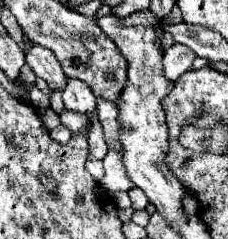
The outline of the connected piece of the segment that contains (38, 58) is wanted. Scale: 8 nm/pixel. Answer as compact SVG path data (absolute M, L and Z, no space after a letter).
M32 41L28 49L28 65L38 77L42 77L48 83L50 91L62 91L66 87L66 75L62 73L62 67L58 65L54 53L42 49L40 45L34 45Z

